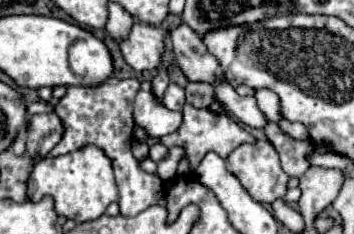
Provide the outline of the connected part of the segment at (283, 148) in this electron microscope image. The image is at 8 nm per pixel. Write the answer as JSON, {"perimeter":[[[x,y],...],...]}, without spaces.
{"perimeter":[[[269,122],[265,128],[265,134],[269,142],[275,146],[279,158],[281,158],[281,168],[289,176],[301,176],[309,168],[309,154],[313,152],[313,142],[305,140],[295,140],[289,134],[285,134],[277,122]]]}

